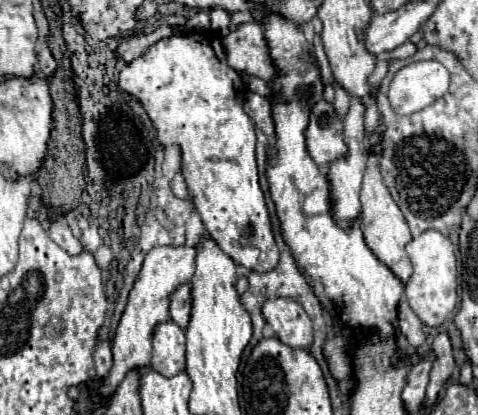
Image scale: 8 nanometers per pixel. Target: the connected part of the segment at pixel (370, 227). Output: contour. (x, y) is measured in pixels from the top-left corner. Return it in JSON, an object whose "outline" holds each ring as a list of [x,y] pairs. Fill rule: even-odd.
{"outline":[[[372,152],[368,154],[368,170],[366,170],[366,176],[362,182],[360,200],[362,200],[362,232],[364,232],[366,246],[372,250],[372,254],[382,264],[386,264],[394,272],[394,276],[402,284],[408,284],[408,280],[412,276],[412,264],[410,264],[410,258],[408,258],[404,246],[410,242],[412,236],[410,236],[410,230],[406,228],[406,220],[404,220],[400,208],[394,204],[388,188],[382,184],[378,156]]]}

